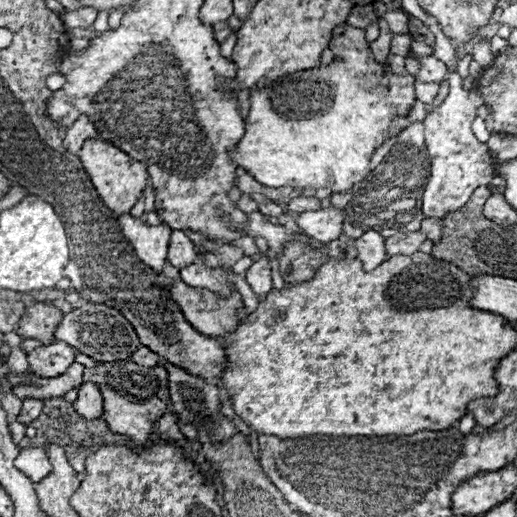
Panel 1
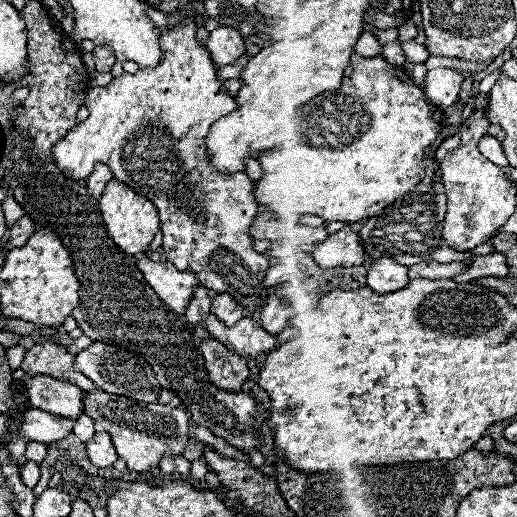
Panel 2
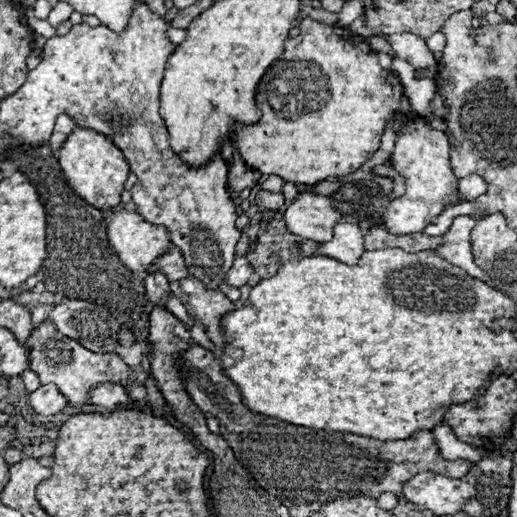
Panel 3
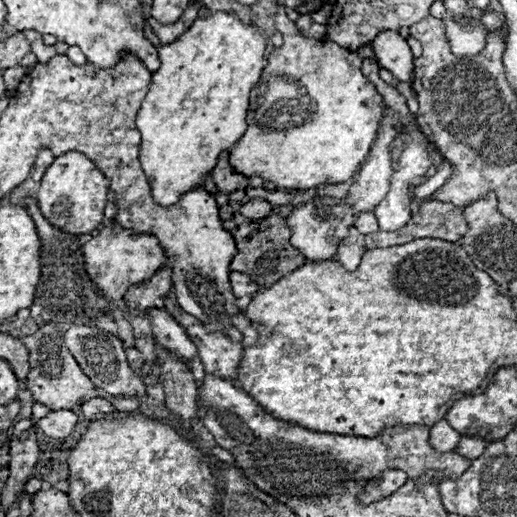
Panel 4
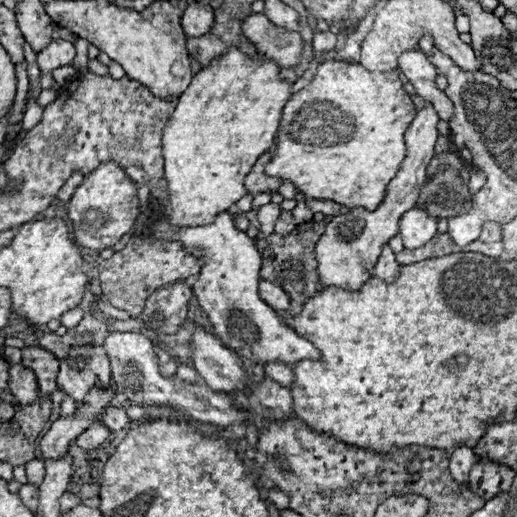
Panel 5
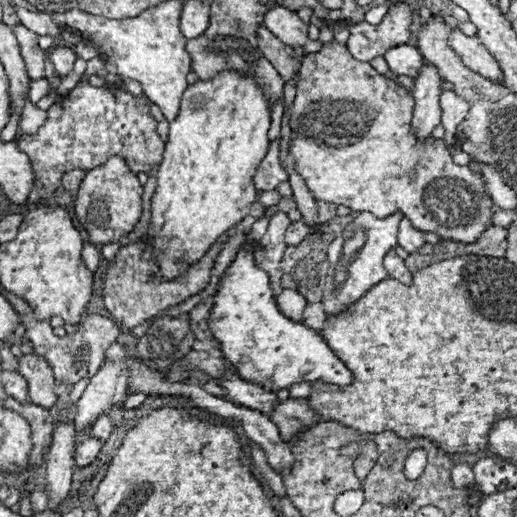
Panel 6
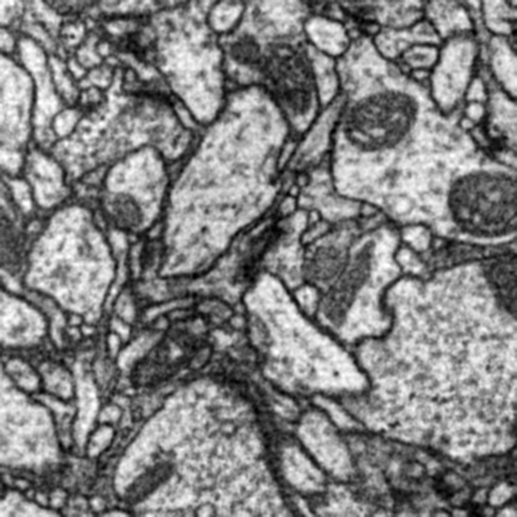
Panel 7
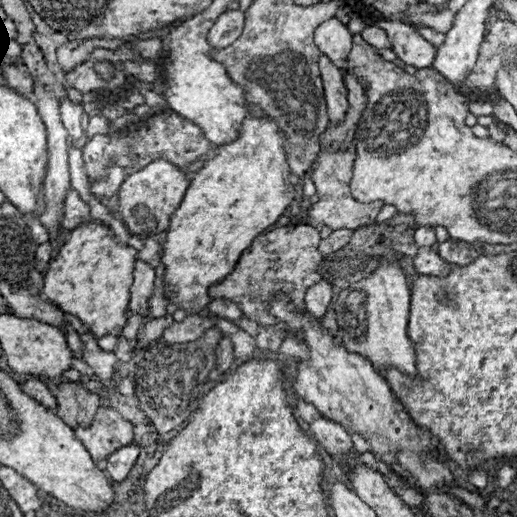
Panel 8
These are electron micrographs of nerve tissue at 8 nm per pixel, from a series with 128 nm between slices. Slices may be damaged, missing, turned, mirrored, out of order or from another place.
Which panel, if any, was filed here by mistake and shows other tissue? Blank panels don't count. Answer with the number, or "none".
none

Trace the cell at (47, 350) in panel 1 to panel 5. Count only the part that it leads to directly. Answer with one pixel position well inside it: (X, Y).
(24, 384)

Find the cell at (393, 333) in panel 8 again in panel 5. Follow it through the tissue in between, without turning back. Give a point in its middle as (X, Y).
(346, 255)

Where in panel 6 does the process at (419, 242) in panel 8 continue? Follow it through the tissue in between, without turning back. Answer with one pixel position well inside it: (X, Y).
(409, 239)

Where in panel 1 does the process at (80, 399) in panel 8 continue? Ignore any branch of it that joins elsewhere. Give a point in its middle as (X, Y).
(41, 321)

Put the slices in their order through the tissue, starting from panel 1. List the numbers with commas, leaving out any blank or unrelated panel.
1, 2, 3, 4, 5, 6, 7, 8

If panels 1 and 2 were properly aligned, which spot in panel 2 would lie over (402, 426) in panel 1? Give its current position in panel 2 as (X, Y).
(420, 452)

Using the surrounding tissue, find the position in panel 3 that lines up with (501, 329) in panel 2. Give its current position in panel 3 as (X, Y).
(451, 309)

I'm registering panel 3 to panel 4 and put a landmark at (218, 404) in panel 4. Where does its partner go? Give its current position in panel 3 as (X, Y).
(217, 387)

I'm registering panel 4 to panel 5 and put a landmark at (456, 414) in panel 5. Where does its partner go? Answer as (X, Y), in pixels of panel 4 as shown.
(431, 391)

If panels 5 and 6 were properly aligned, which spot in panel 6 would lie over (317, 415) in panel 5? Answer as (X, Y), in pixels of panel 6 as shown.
(321, 410)

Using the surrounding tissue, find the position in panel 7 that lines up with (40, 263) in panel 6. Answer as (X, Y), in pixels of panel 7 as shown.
(60, 263)

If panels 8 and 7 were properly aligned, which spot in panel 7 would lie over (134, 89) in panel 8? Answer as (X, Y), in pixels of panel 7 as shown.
(130, 68)

